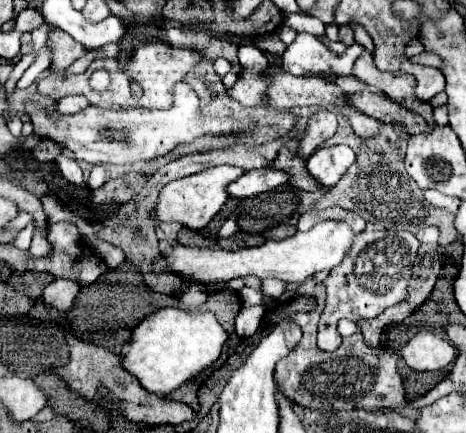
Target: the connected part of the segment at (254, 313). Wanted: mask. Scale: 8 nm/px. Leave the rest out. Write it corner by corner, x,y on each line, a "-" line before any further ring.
252,305
252,307
242,307
242,311
236,317
236,333
240,337
250,337
258,331
260,323
264,317
264,307
262,305

